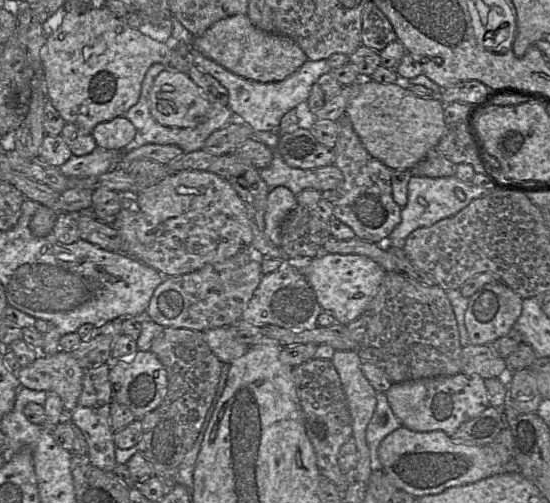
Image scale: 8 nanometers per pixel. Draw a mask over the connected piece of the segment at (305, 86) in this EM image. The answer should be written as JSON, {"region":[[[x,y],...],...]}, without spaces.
{"region":[[[195,49],[190,51],[190,61],[200,70],[212,75],[229,93],[228,107],[244,122],[249,124],[254,132],[277,131],[282,117],[299,104],[307,102],[313,85],[332,67],[327,59],[307,60],[297,71],[282,81],[258,82],[234,74],[222,65],[204,56]]]}

